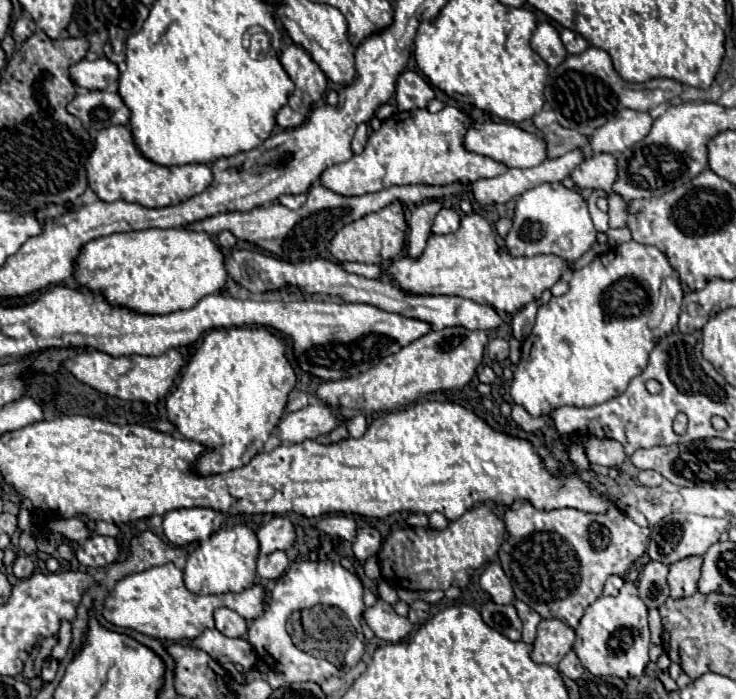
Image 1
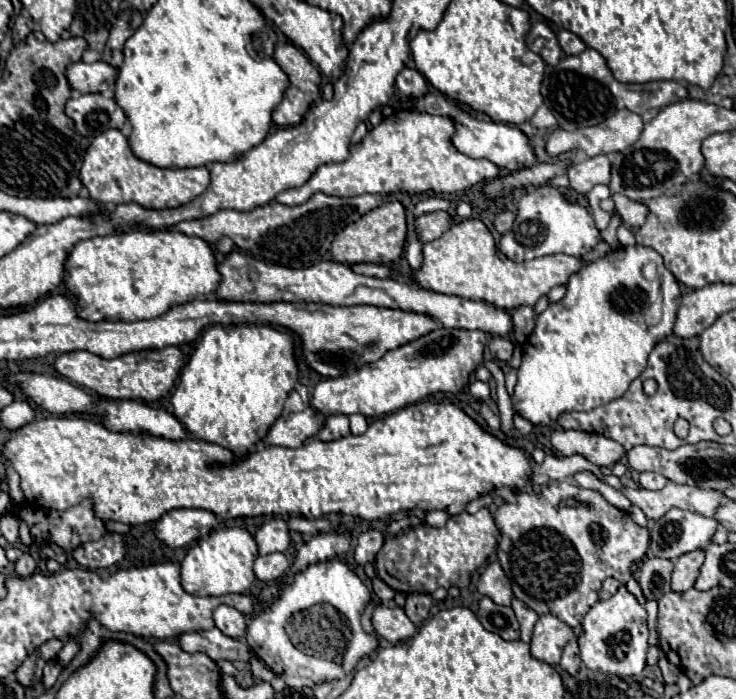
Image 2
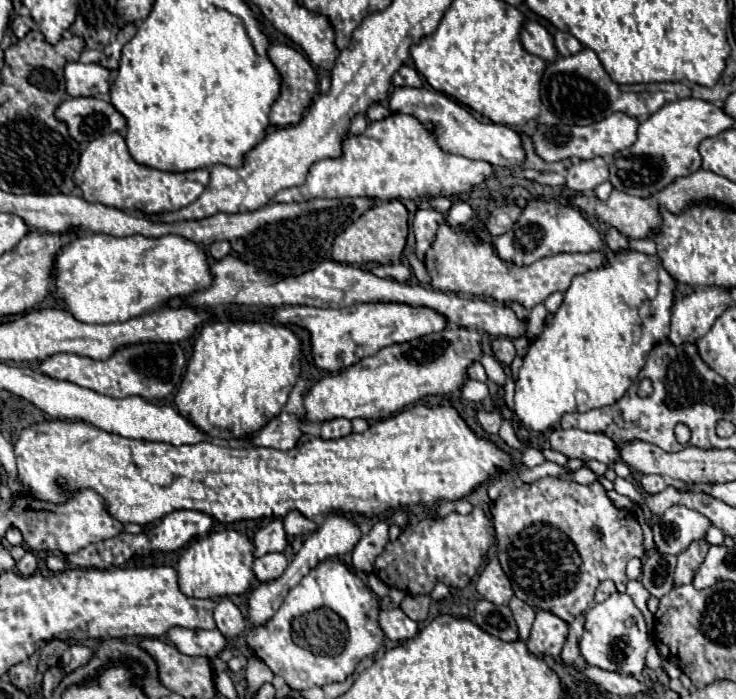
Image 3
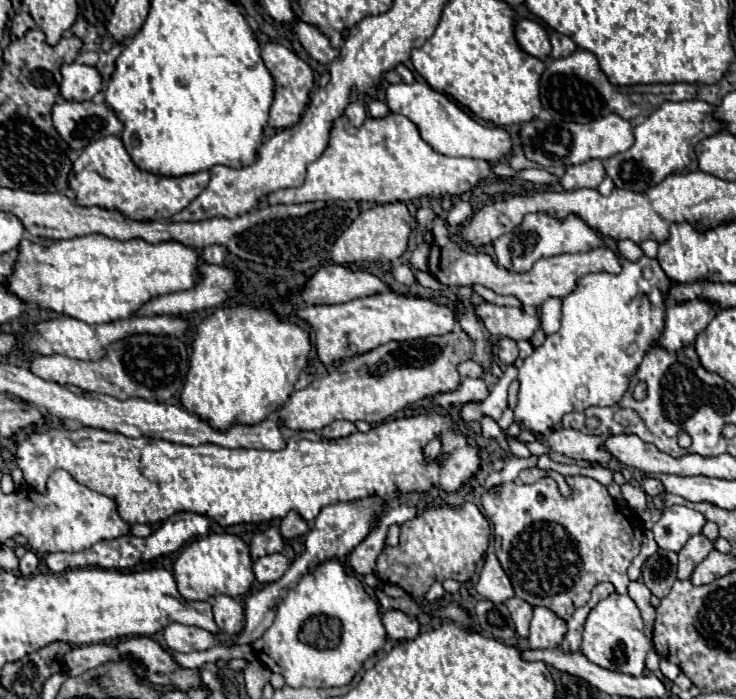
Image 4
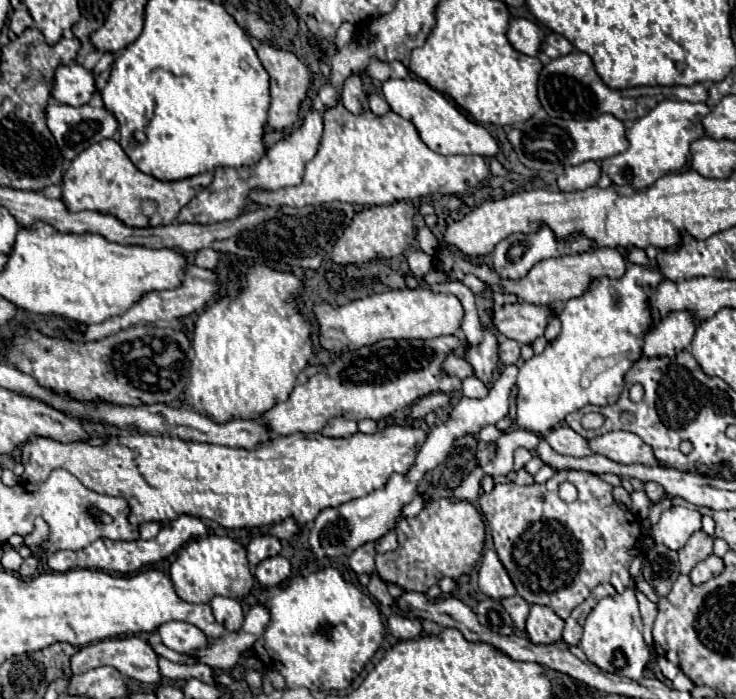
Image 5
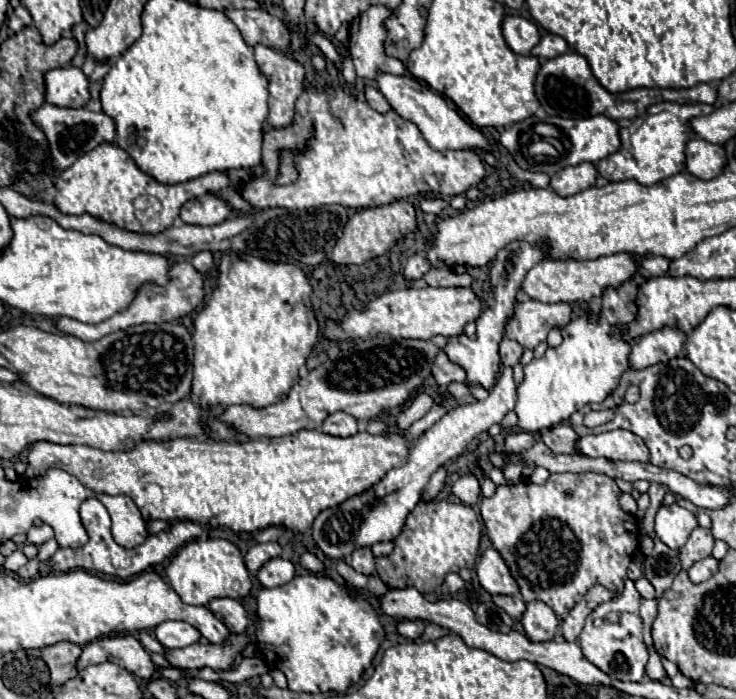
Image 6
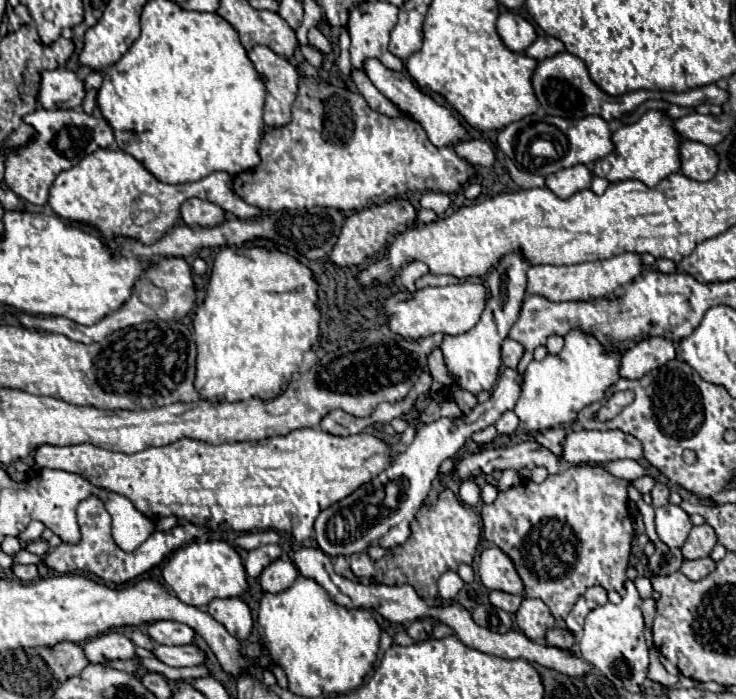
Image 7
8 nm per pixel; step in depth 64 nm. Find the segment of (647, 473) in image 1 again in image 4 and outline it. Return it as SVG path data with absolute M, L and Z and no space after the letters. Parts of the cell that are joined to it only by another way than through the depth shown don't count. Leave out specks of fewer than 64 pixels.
M644 478L642 490L644 490L648 496L658 496L658 494L664 492L664 484L660 484L660 480L656 480L656 478Z

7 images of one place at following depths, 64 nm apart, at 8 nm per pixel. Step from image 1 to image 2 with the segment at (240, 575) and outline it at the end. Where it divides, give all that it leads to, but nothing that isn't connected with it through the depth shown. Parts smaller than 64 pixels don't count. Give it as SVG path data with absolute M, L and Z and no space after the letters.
M222 528L213 530L198 539L189 548L182 560L182 588L194 596L222 596L222 594L244 594L250 590L256 574L252 570L258 556L254 536L244 528Z

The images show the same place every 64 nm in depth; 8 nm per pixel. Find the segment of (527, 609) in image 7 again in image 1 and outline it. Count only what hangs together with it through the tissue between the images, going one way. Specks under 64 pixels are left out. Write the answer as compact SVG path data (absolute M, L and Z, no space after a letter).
M542 620L538 624L538 636L532 650L536 664L558 666L558 662L572 650L574 630L560 620Z

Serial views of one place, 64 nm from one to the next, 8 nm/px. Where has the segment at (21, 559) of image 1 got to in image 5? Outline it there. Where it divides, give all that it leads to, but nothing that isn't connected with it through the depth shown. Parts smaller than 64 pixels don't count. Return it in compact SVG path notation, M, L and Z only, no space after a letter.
M28 556L24 562L22 562L22 566L20 566L20 576L22 578L30 578L30 576L34 576L37 574L38 568L38 560L36 560L36 556Z

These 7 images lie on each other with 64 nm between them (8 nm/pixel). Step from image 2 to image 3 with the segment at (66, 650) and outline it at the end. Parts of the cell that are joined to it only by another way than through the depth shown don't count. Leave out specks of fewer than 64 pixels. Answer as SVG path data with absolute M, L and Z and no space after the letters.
M72 644L64 654L62 654L62 668L66 672L72 672L76 666L82 666L90 660L92 648L82 646L82 644Z

